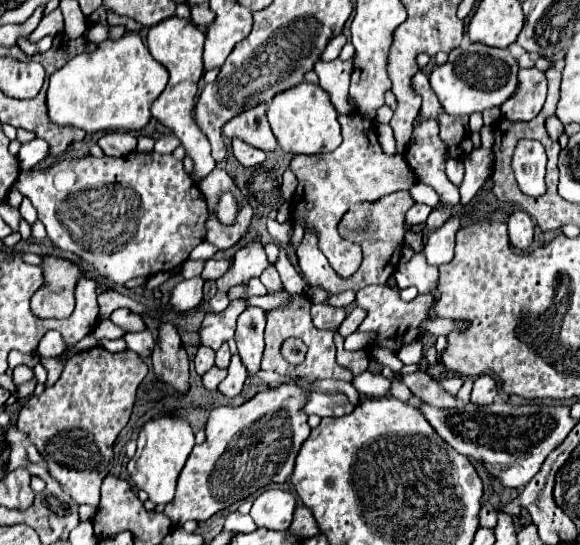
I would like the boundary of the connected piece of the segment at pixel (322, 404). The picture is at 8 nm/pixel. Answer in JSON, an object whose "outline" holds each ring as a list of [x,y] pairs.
{"outline":[[[311,391],[307,403],[303,405],[303,413],[319,415],[319,417],[341,417],[351,413],[353,405],[343,393],[317,393]]]}

